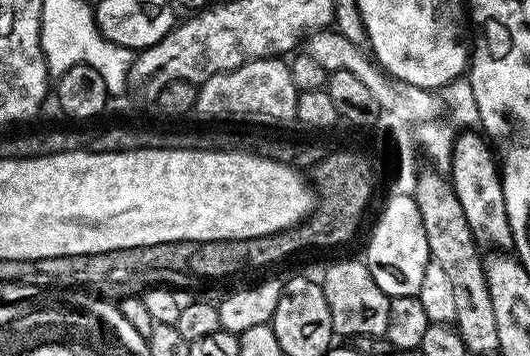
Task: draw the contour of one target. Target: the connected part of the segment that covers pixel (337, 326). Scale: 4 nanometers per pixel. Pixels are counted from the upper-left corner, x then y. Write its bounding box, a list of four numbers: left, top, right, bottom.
[320,258,391,336]

